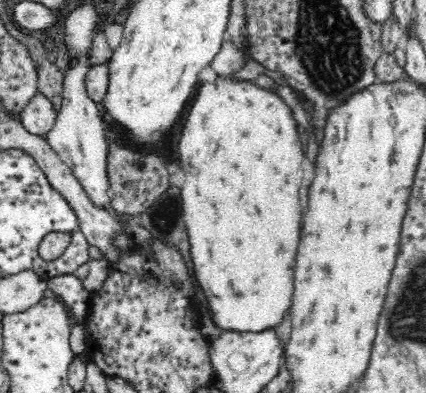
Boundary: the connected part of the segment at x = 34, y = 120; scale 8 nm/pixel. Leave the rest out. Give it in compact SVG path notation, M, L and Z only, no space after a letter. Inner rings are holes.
M38 93L20 113L20 123L30 133L44 136L50 131L58 117L59 110L44 94Z

